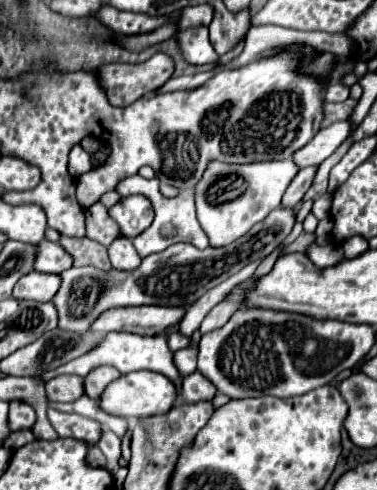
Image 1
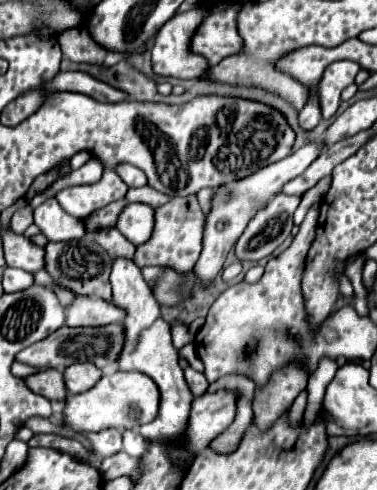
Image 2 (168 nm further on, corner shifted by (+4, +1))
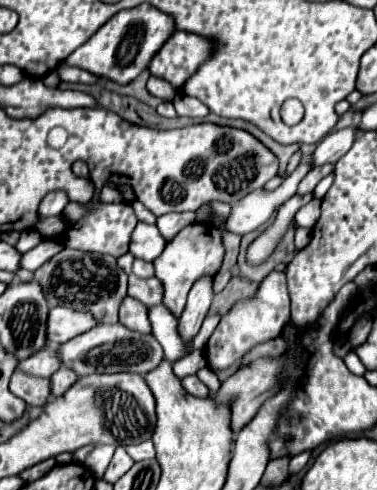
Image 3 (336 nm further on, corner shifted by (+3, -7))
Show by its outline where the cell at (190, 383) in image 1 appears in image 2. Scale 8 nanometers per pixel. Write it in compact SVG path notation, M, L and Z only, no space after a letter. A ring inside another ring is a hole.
M191 366L185 370L185 380L187 380L187 386L191 388L193 396L201 396L207 392L209 382L205 380L205 376L201 372L195 372Z

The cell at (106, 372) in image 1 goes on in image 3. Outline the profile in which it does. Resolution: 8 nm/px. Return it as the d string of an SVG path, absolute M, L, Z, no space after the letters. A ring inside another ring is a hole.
M62 366L60 370L56 370L50 376L50 394L52 396L62 396L62 392L66 392L66 388L70 388L70 384L74 384L76 380L76 372L72 372L70 368Z

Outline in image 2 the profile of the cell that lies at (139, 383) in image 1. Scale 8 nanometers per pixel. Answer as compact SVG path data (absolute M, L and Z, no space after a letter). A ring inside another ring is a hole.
M115 372L103 376L91 390L67 398L63 410L63 422L75 432L99 432L105 428L137 430L137 426L155 420L159 410L159 388L157 384L141 372Z

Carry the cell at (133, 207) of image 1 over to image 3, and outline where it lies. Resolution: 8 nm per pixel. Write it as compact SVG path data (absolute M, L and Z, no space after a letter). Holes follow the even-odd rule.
M138 222L138 226L132 232L132 240L130 240L130 254L134 258L154 262L162 254L164 246L166 246L166 242L160 236L156 226Z

